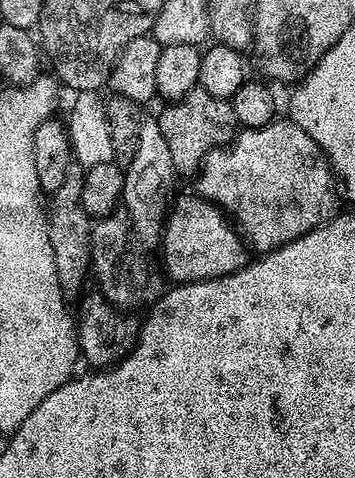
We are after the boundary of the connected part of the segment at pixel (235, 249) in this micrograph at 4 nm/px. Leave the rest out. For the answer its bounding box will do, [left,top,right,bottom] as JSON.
[162,194,250,284]

